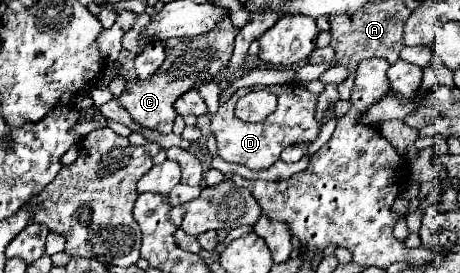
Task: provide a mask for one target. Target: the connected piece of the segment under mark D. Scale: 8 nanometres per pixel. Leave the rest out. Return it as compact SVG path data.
M285 83L285 85L271 85L267 87L271 89L271 93L277 95L279 105L275 109L273 115L269 115L265 121L261 123L245 123L239 121L235 117L235 103L239 97L247 95L249 91L253 91L253 87L243 87L239 89L225 105L219 107L219 111L213 115L211 119L211 131L217 135L217 147L219 147L219 157L223 161L229 163L239 163L239 165L247 165L251 169L267 169L271 167L281 151L289 145L297 145L297 143L305 143L305 141L315 141L317 133L319 133L319 123L315 119L315 111L317 111L317 95L307 91L301 83Z

